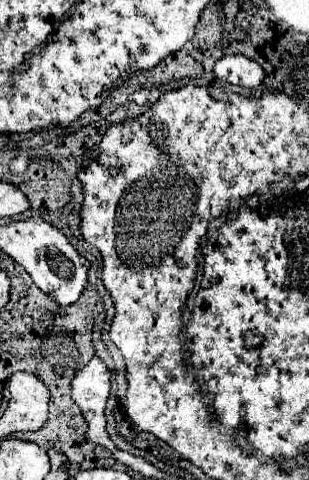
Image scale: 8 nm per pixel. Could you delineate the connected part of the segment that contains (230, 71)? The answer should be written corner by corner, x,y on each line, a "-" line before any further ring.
222,56
214,72
218,78
230,82
230,84
240,84
244,88
258,88
264,80
264,70
260,68
258,62
248,60
246,56

